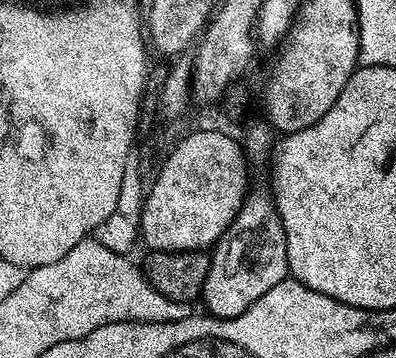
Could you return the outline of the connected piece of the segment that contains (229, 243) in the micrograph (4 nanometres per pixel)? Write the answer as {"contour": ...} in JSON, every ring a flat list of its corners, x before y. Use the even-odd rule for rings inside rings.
{"contour":[[249,192,236,220,211,250,210,271,206,275,202,302,213,317,237,317,249,309,270,287,286,280,288,257,283,248,272,249,272,241,283,242,284,228,276,202,267,192]]}

